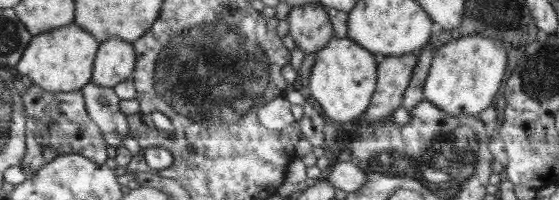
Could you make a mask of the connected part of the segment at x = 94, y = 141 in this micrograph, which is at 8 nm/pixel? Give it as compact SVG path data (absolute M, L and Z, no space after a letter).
M32 85L25 91L23 98L29 111L27 123L28 155L22 159L22 167L36 171L61 158L62 155L80 154L94 163L104 164L108 155L107 143L101 128L89 116L85 95L81 90L71 92L48 91L39 85Z

